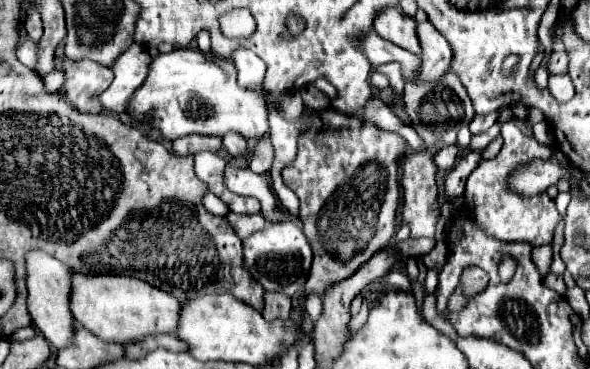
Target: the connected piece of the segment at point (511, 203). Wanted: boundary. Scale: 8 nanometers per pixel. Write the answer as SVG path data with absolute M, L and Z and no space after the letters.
M511 119L509 123L505 123L501 127L501 135L503 135L505 143L503 143L499 155L493 157L493 159L483 161L467 179L467 205L469 205L469 211L471 211L473 219L477 219L477 223L485 223L485 227L489 227L489 233L497 235L497 239L501 239L501 241L527 241L527 243L531 243L535 247L537 245L547 245L547 243L553 241L553 231L555 231L557 223L561 221L561 215L559 215L559 211L555 207L555 201L547 193L537 193L537 195L525 197L525 195L521 195L521 193L517 193L517 191L513 191L509 187L511 185L509 179L519 167L525 167L533 159L551 159L555 149L551 145L541 145L535 139L525 137L521 133L521 129L519 129L517 119Z

